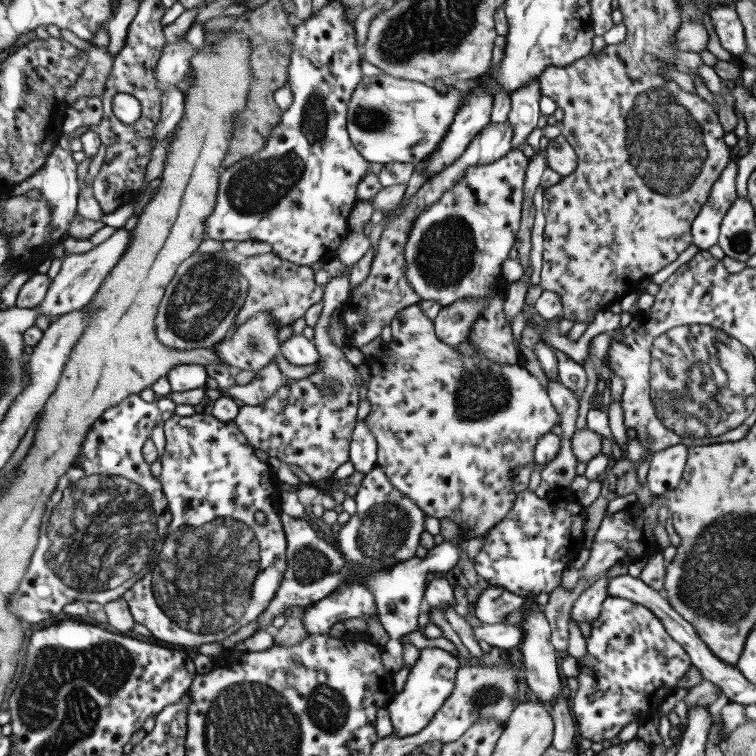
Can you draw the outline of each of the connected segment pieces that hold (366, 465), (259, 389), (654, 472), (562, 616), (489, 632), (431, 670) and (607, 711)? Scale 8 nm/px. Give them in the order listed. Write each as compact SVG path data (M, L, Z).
M366 420L358 421L351 436L349 461L362 474L368 474L377 466L377 442L366 426Z
M275 359L270 364L258 371L256 377L246 386L230 386L218 390L223 396L230 396L240 404L248 406L260 406L264 404L270 396L274 396L285 384L282 371L278 367Z
M682 442L652 454L646 482L652 495L662 496L680 482L688 448L689 444Z
M581 578L576 588L556 588L550 594L548 604L544 606L545 618L551 627L551 644L558 652L568 649L568 625L571 623L571 611L576 600L593 584L593 580Z
M484 623L473 630L478 641L484 641L492 648L509 650L514 654L524 641L524 631L518 624Z
M426 648L419 652L418 659L400 693L395 693L387 709L396 735L407 737L422 731L433 720L438 709L448 700L456 686L456 672L460 668L459 656L440 648Z
M608 597L605 611L601 611L590 626L592 631L586 637L586 656L580 658L577 680L579 688L572 702L572 714L577 723L580 739L603 742L617 737L630 721L640 723L650 719L650 714L658 710L666 696L679 687L679 682L691 666L691 659L682 646L666 632L662 622L642 604L624 598Z

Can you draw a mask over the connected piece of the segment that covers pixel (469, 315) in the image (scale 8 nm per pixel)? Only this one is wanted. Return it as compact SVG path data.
M458 299L441 307L434 321L434 331L440 341L456 347L470 336L476 318L482 316L482 305L474 299Z

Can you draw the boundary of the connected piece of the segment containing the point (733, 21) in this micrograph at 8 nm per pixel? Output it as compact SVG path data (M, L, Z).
M716 6L710 10L708 18L712 21L722 48L736 57L747 53L745 30L733 6Z

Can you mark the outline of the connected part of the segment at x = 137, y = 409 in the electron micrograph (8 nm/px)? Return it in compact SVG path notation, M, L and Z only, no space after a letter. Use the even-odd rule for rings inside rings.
M130 394L94 421L84 439L79 460L60 477L50 496L28 570L18 588L7 598L7 608L26 626L48 618L60 620L58 616L63 616L63 609L71 602L106 605L119 600L139 582L138 573L150 560L154 547L159 547L172 520L161 482L150 472L142 452L152 430L162 423L162 413L155 402L146 402L139 394Z

